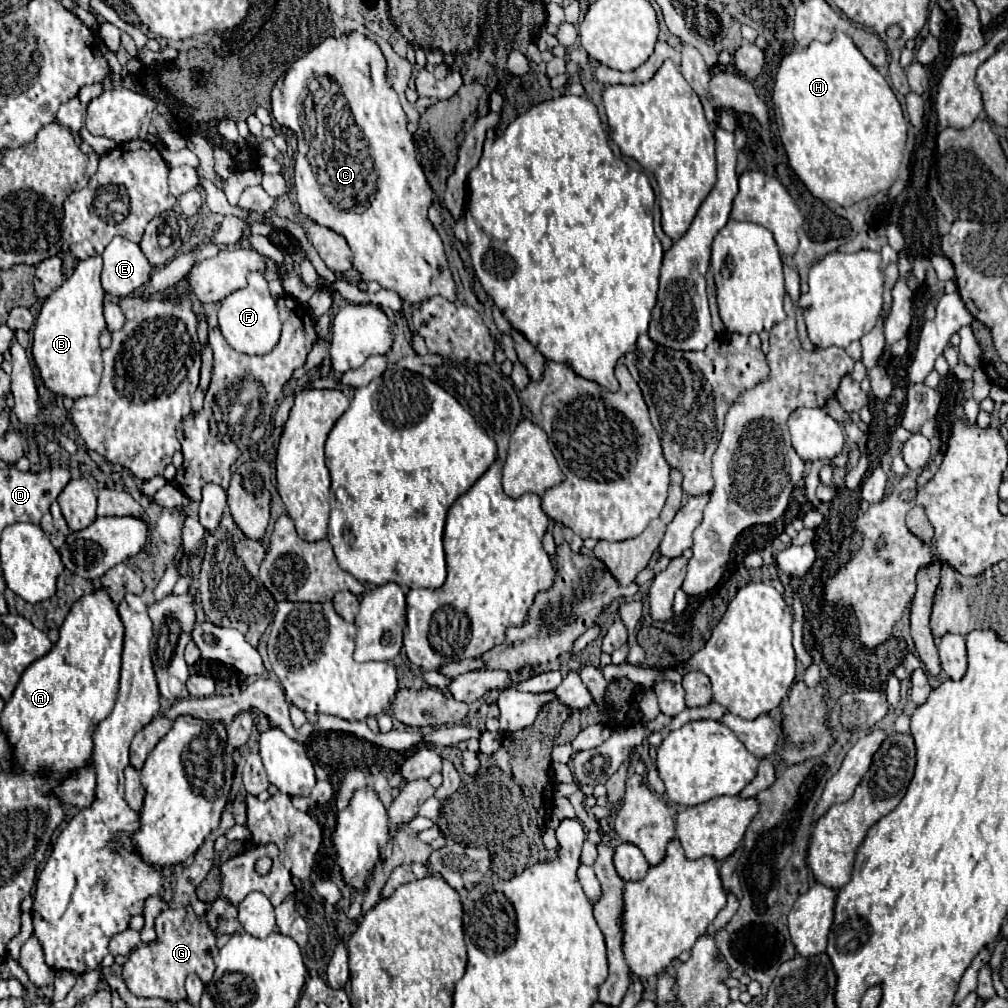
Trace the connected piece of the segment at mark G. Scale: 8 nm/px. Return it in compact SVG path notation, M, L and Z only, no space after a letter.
M185 906L185 908L179 908L179 910L163 910L157 920L155 920L155 932L157 932L157 940L151 942L151 944L139 944L127 958L127 962L123 964L123 980L129 988L129 992L137 998L165 998L165 1000L185 1000L187 994L185 994L185 978L187 974L199 974L199 978L203 980L203 984L207 984L213 976L213 970L215 970L215 964L213 964L213 958L217 956L219 948L217 948L217 938L211 934L207 922L203 922L203 918L199 918L191 906Z

